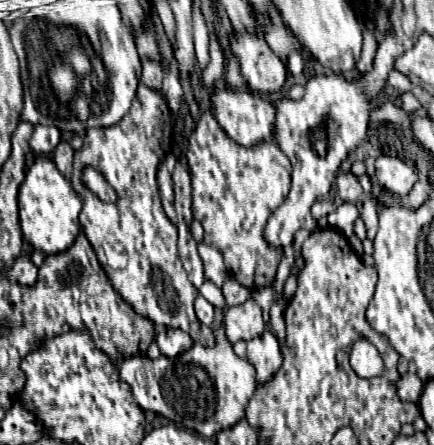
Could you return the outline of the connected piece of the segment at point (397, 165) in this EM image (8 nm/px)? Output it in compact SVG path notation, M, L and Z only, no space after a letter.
M380 156L376 158L376 178L378 184L392 194L408 194L412 186L418 180L418 174L414 168L410 168L406 162L392 158L392 156Z

